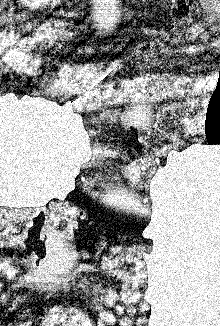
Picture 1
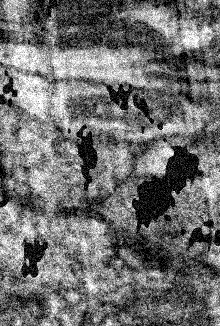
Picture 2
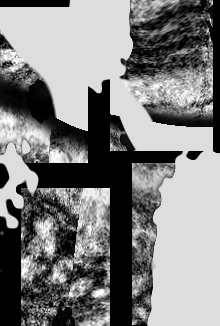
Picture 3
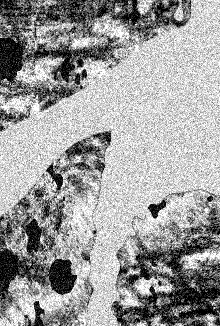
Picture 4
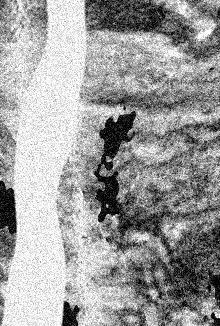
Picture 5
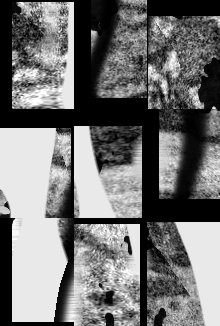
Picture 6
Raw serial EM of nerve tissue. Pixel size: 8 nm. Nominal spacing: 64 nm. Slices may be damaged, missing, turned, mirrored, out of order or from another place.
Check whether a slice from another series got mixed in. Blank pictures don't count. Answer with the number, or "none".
none

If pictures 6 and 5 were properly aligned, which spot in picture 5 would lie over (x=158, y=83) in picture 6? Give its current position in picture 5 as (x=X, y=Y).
(x=156, y=251)

